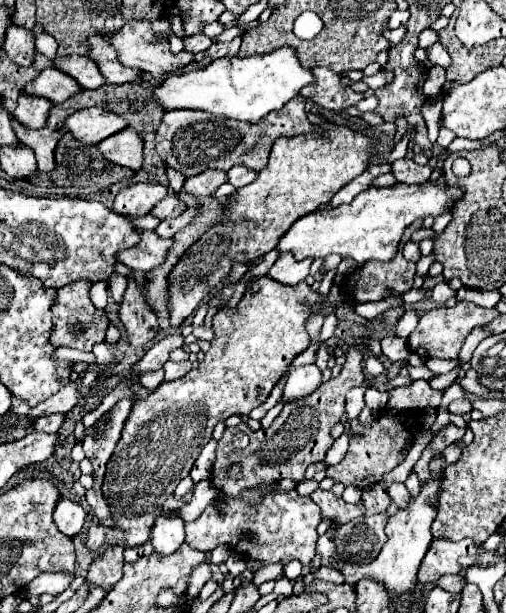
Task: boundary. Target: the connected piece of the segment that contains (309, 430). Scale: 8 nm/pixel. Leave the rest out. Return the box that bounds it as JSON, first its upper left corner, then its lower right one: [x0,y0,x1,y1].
[211,346,363,496]

